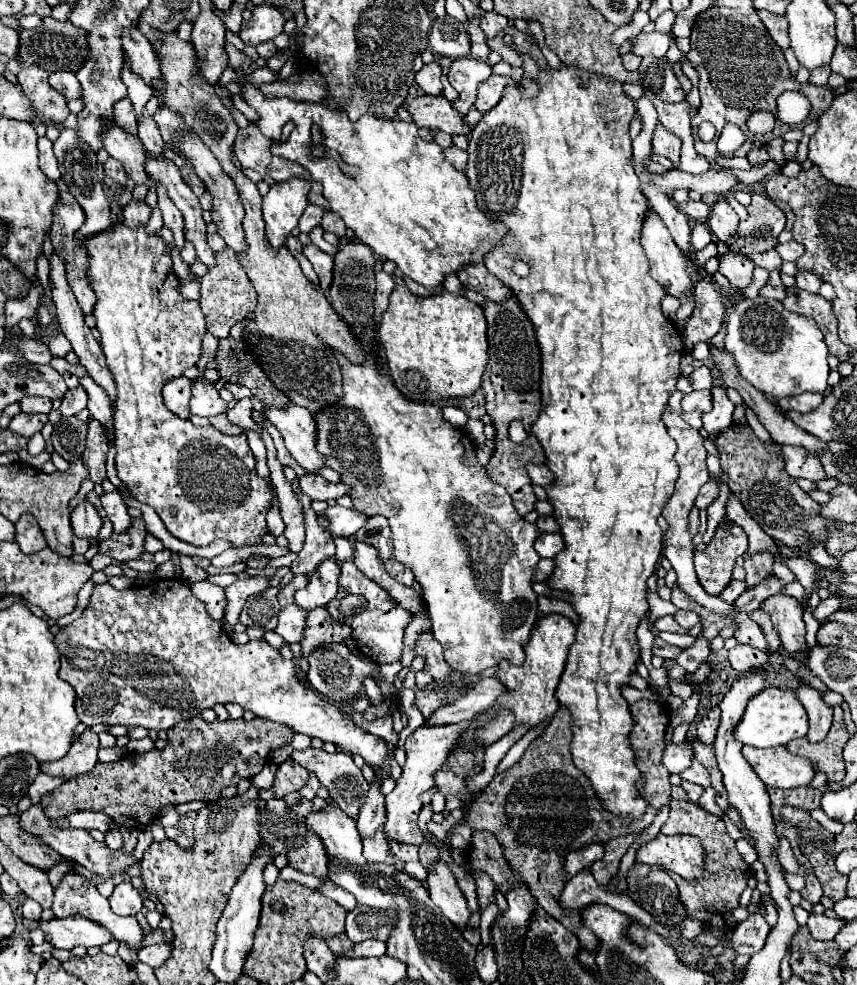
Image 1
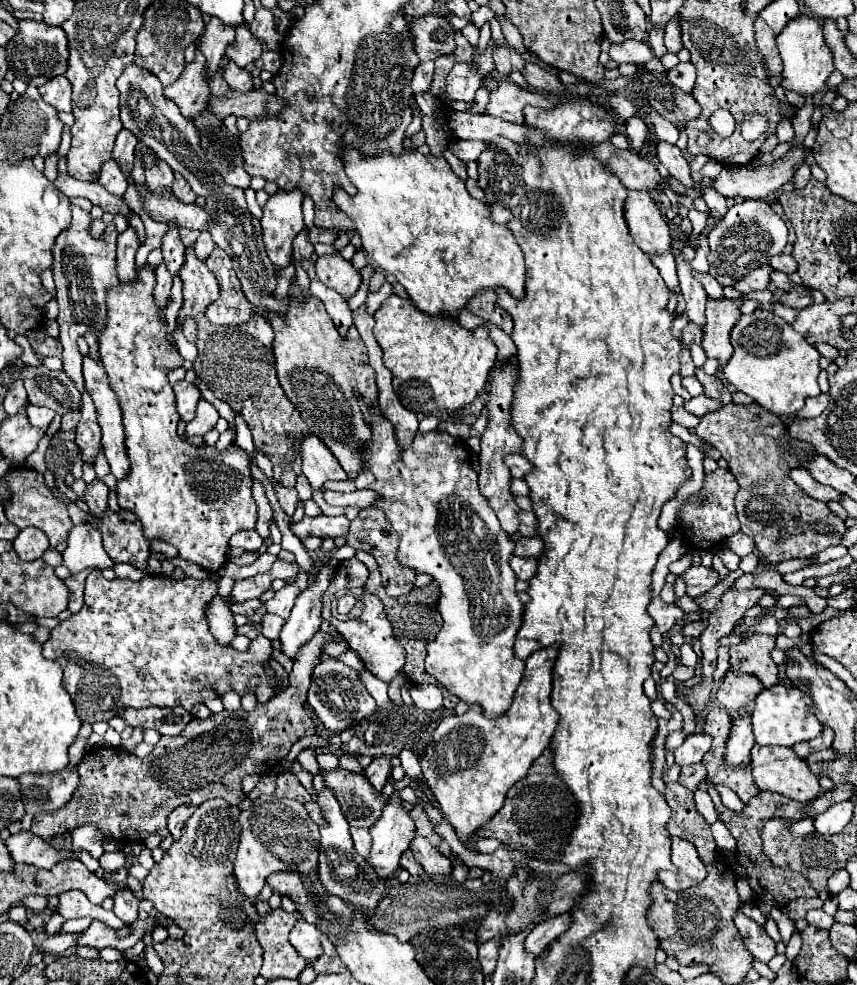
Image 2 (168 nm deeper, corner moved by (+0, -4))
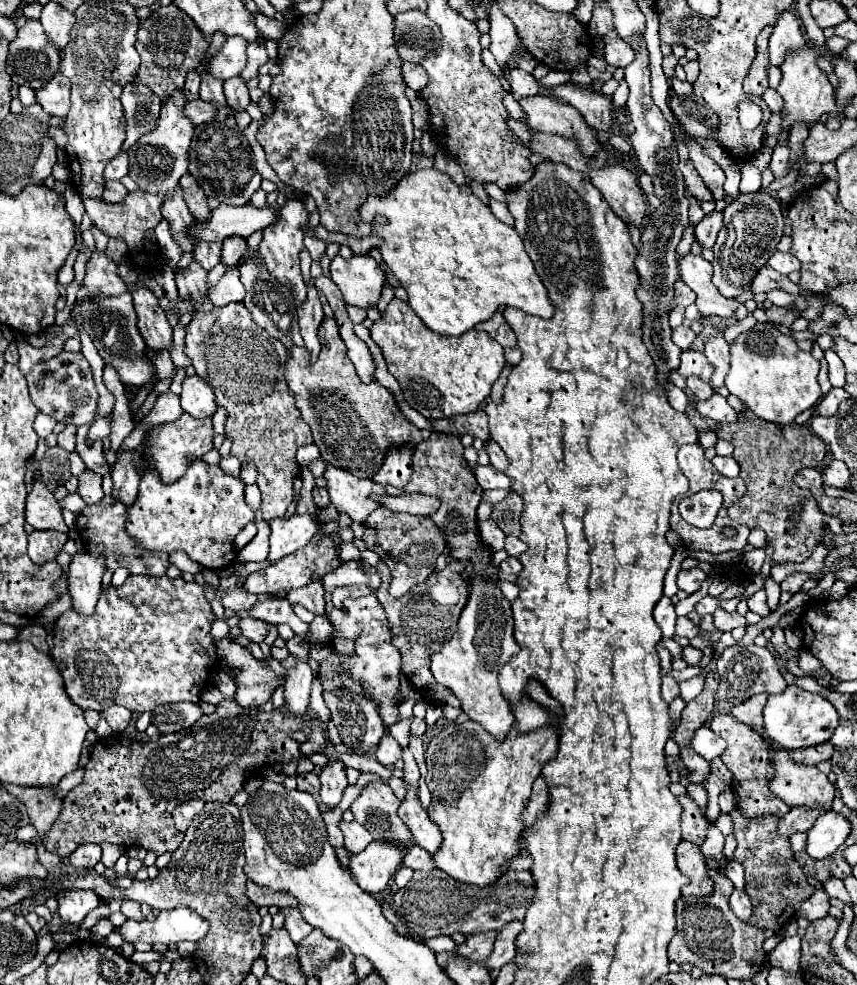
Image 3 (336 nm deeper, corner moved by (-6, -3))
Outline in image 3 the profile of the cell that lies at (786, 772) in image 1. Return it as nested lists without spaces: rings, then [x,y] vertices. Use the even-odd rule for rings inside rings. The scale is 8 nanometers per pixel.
[[[775,749],[773,765],[777,775],[773,777],[769,789],[789,807],[809,807],[809,809],[831,809],[835,799],[835,785],[829,783],[827,775],[817,767],[799,767],[787,757],[787,751]]]

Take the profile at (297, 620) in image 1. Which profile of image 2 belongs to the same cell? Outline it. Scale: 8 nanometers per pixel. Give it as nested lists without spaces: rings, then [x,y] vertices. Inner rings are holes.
[[[267,614],[267,616],[263,618],[263,622],[261,622],[261,634],[263,634],[265,638],[269,638],[269,640],[277,640],[279,634],[281,634],[283,624],[285,624],[283,618],[279,618],[279,616],[275,616],[275,614]]]

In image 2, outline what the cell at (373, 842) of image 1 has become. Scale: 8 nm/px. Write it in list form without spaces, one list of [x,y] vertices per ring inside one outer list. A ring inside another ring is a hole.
[[[351,828],[351,836],[353,836],[355,850],[367,860],[369,858],[369,852],[371,852],[371,834],[369,834],[369,830]]]

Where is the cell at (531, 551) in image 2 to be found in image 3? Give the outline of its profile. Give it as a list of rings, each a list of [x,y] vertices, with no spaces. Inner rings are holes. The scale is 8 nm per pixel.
[[[507,535],[507,539],[505,539],[505,551],[507,551],[509,555],[519,557],[525,549],[527,549],[527,545],[525,545],[519,537],[515,537],[515,535]]]

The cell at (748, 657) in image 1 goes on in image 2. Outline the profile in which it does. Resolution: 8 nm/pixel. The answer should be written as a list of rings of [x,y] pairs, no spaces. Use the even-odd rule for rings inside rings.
[[[729,670],[717,692],[717,700],[721,706],[725,706],[731,712],[743,712],[751,706],[753,698],[761,690],[763,684],[755,676],[741,670]]]

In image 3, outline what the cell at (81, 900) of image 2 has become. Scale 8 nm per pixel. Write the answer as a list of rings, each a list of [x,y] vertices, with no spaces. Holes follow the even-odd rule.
[[[65,889],[55,895],[59,903],[59,917],[69,925],[79,925],[89,911],[99,905],[99,897],[89,889]]]

